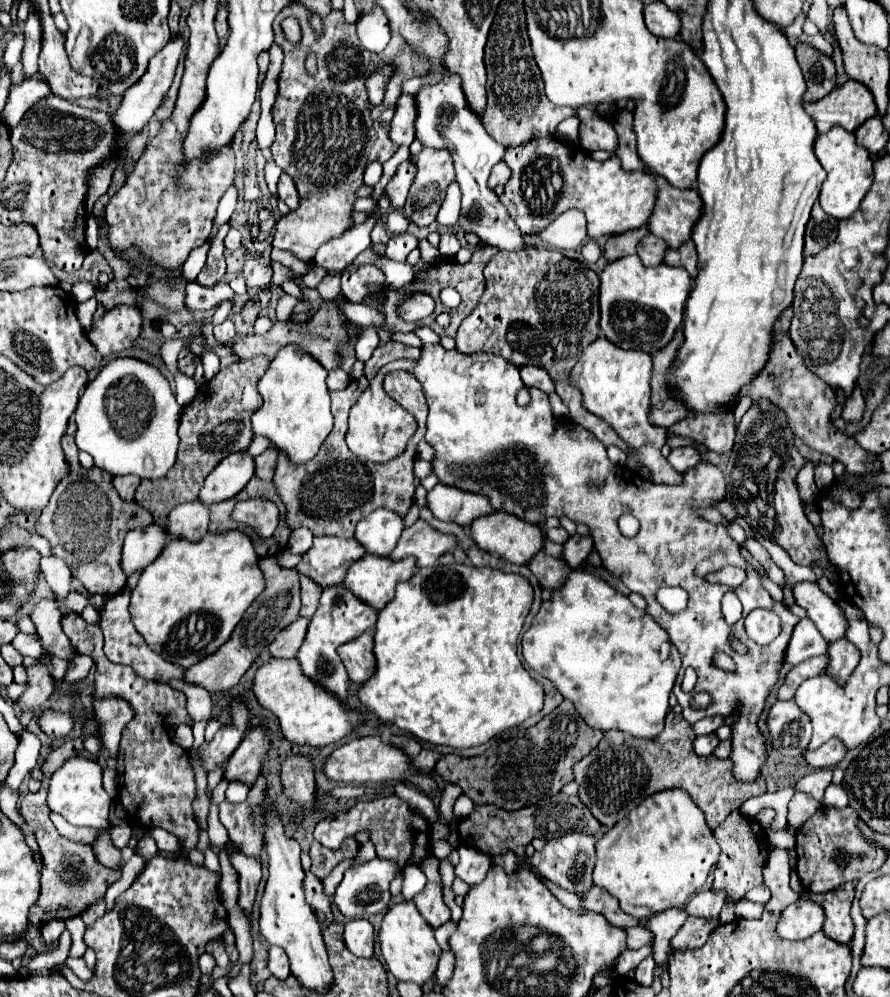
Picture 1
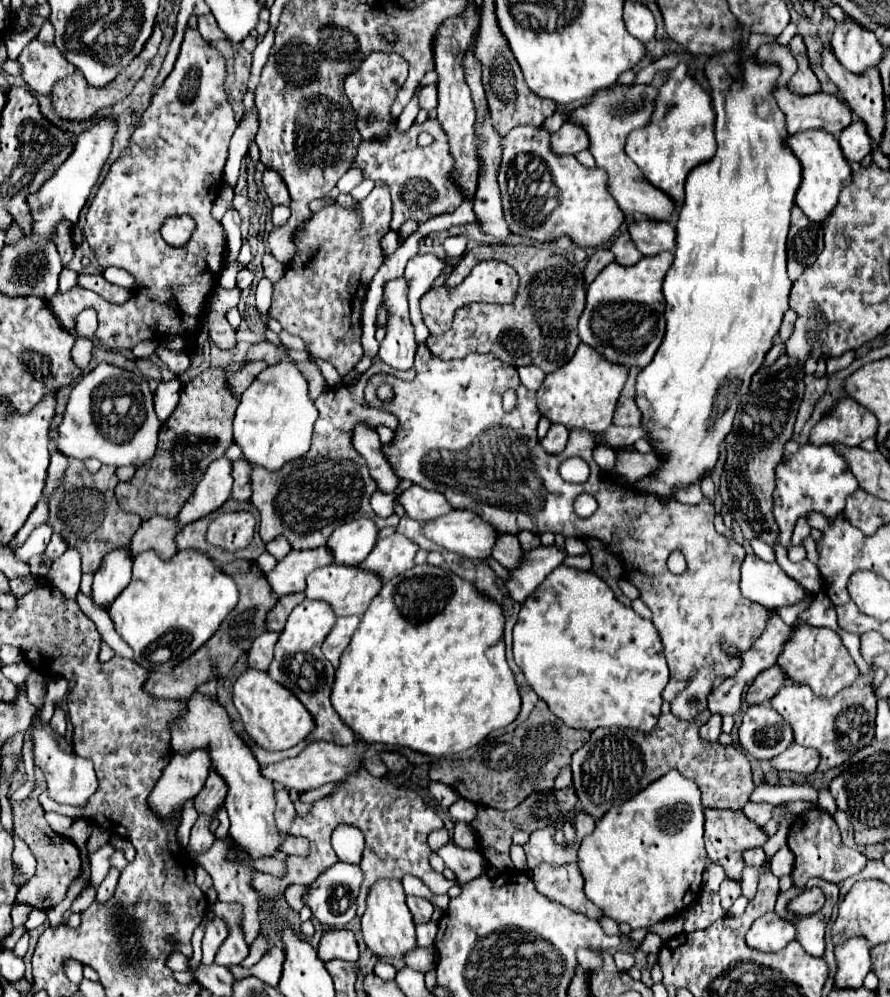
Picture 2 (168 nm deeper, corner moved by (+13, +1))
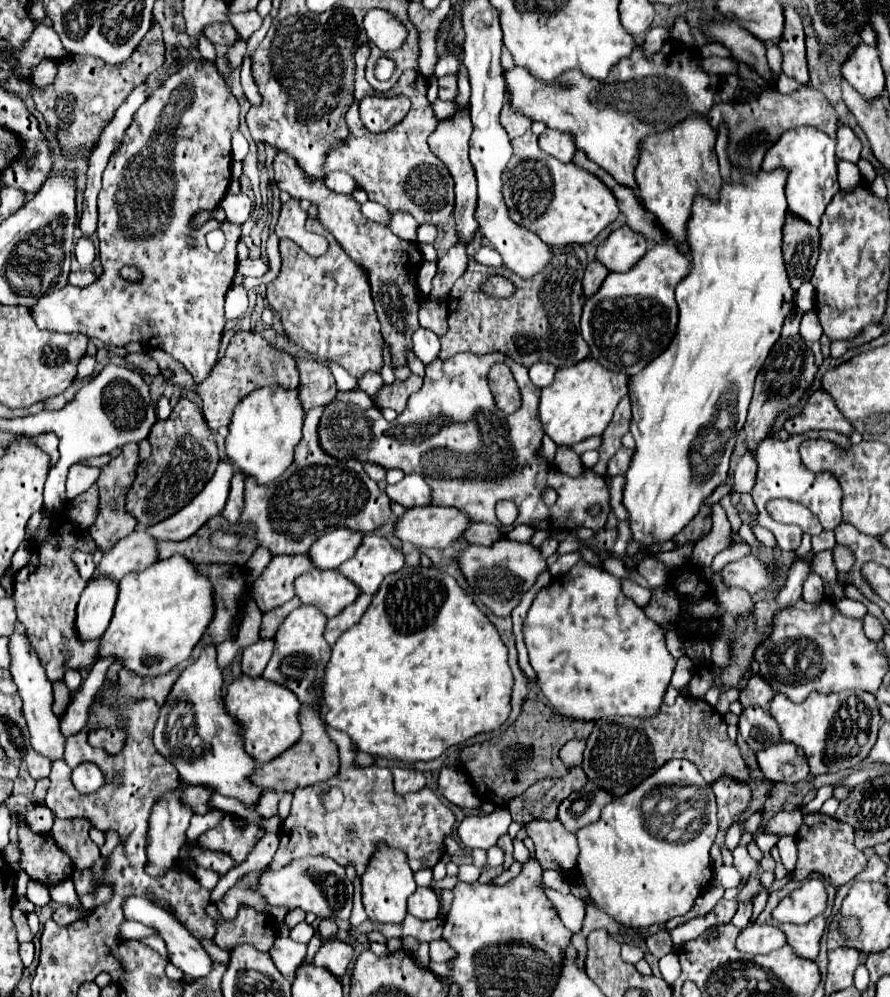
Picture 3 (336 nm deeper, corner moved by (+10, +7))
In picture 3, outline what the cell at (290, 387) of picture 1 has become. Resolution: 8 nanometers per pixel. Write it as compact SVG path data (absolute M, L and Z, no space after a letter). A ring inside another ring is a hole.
M263 387L253 391L235 407L229 435L225 439L225 453L229 461L245 477L255 477L259 485L275 481L293 463L293 449L301 441L303 415L301 403L297 401L297 389L285 391L277 387L271 393L271 387Z

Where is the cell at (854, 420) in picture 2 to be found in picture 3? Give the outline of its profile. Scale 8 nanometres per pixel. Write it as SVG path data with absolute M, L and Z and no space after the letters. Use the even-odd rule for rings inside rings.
M813 391L803 407L803 411L791 419L785 421L785 431L793 433L807 433L811 429L833 429L843 435L853 433L853 427L849 427L849 421L841 417L839 409L835 407L835 401L825 391Z

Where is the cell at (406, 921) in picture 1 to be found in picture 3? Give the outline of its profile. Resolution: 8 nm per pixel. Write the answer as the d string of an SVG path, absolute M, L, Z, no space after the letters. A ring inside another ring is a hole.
M389 845L377 847L367 863L365 873L361 875L361 887L363 887L363 905L367 909L369 919L401 923L407 915L407 899L417 887L413 881L413 871L407 865L405 851L393 849Z

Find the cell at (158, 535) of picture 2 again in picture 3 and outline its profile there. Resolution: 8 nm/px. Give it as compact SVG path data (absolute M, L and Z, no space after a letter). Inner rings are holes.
M133 531L129 537L117 541L117 545L103 555L93 579L107 577L121 581L129 573L141 573L157 561L157 541L145 531Z

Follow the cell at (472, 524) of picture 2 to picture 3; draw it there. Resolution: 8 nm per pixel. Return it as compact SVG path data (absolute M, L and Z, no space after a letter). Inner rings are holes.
M425 505L405 509L405 513L395 519L393 535L417 547L445 549L455 539L463 537L469 523L471 521L459 509Z

